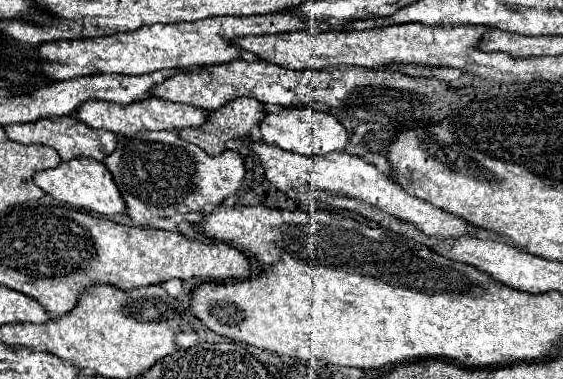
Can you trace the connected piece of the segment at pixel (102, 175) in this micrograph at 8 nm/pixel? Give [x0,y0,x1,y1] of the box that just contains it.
[33,157,127,215]

